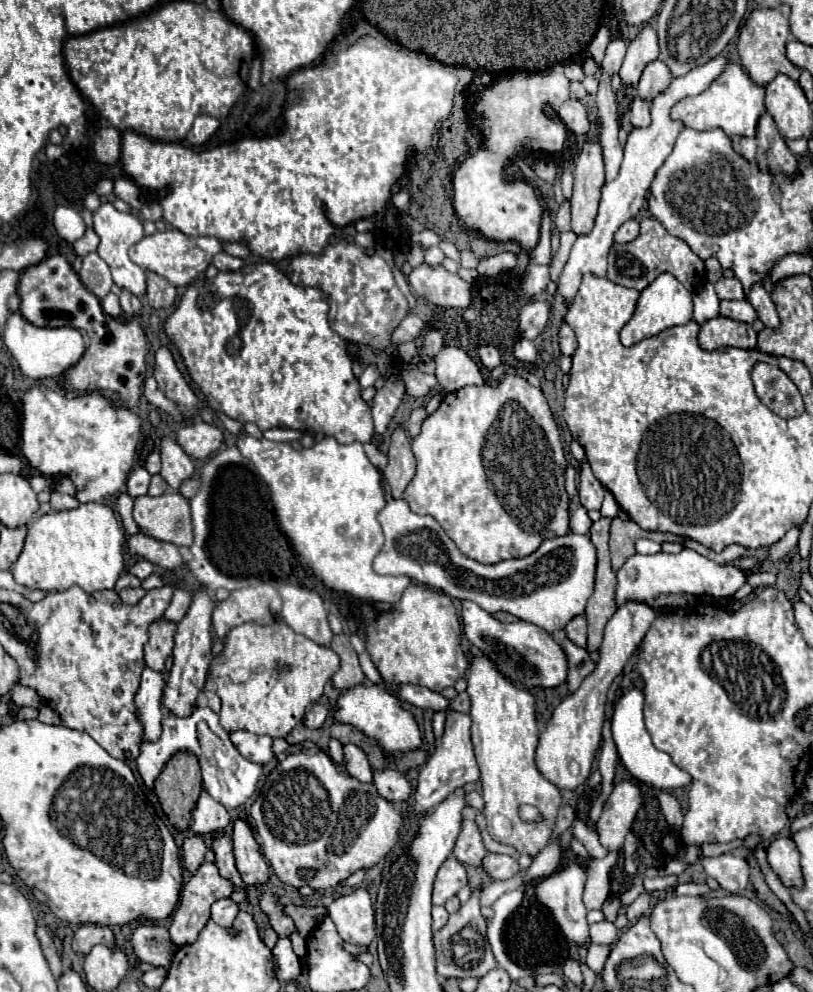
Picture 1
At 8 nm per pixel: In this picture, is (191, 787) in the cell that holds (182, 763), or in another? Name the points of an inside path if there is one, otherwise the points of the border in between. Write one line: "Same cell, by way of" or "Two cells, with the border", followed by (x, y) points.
Same cell, by way of (180, 777)

